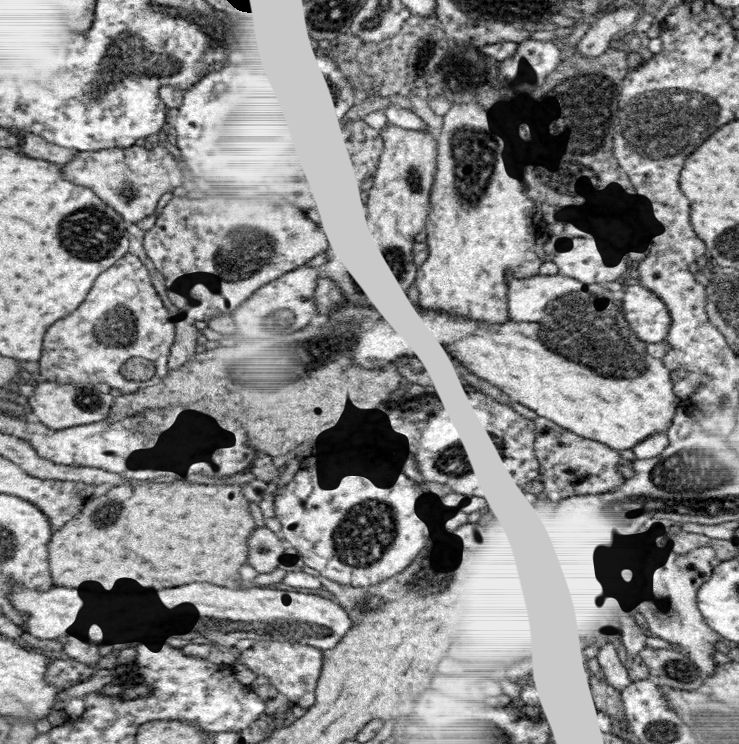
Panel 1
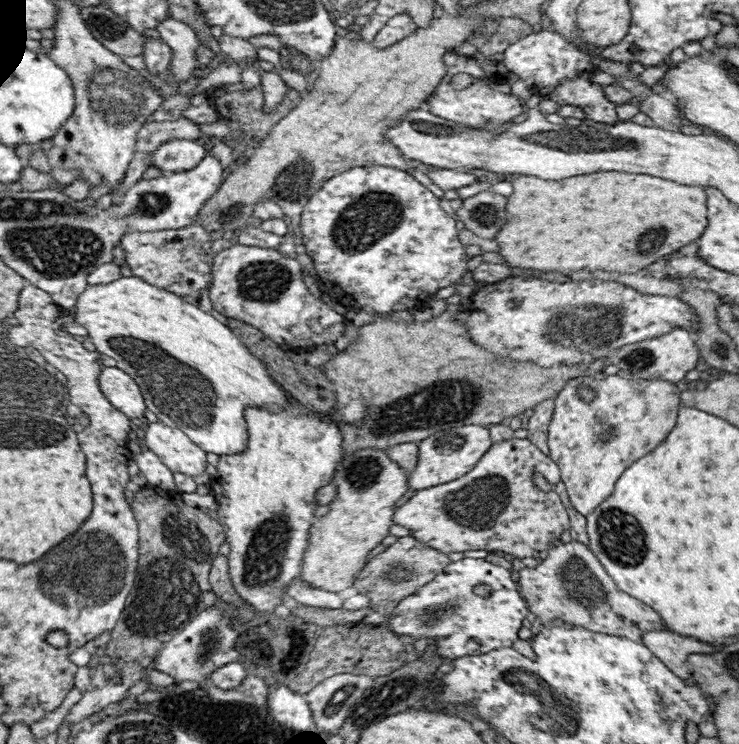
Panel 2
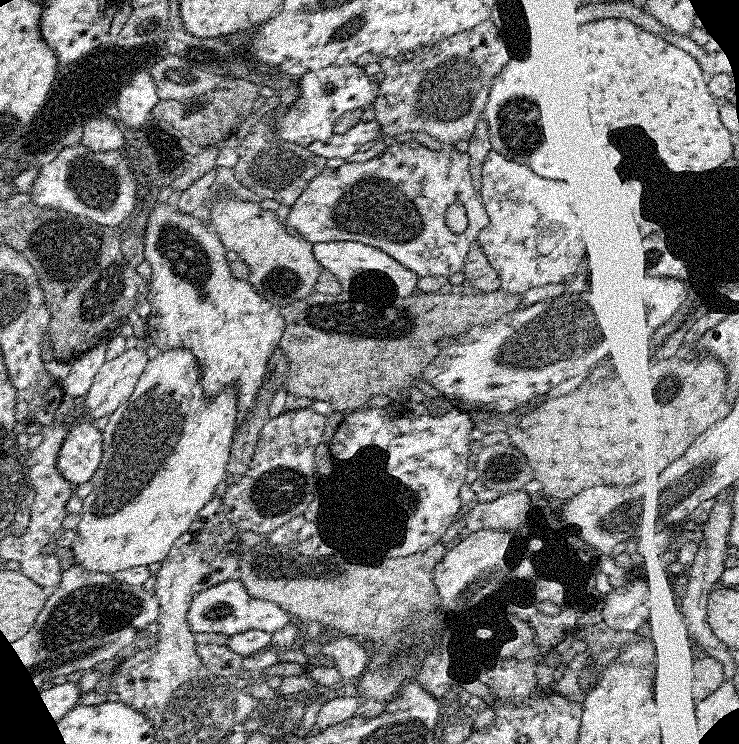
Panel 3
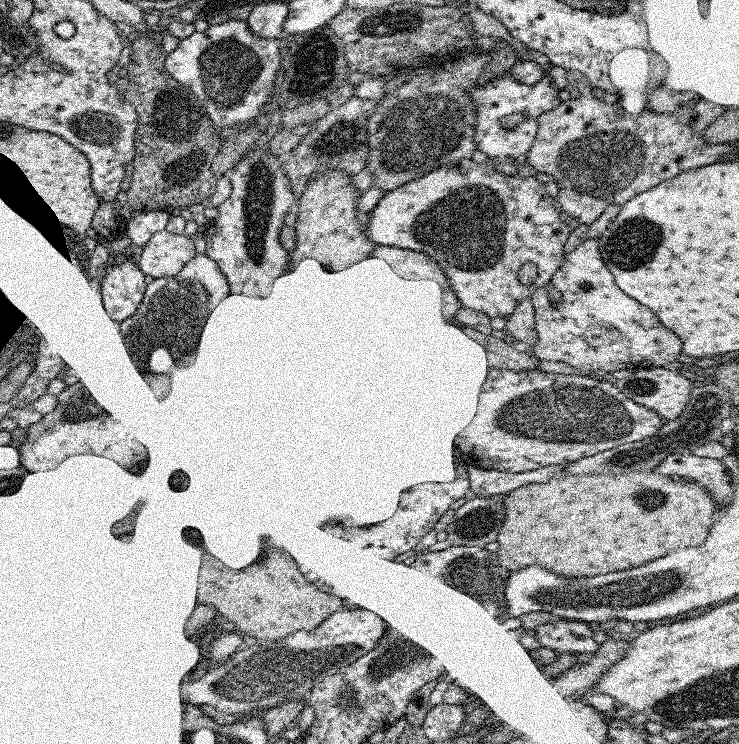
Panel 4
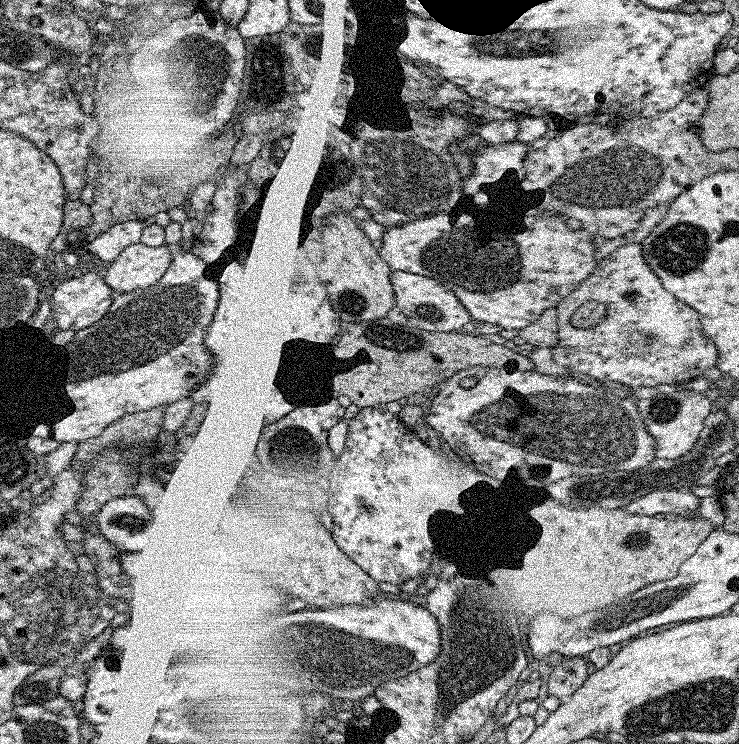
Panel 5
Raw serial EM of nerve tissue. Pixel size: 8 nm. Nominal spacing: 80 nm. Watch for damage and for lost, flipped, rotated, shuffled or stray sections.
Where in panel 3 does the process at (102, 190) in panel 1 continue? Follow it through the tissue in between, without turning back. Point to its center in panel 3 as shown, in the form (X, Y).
(443, 89)

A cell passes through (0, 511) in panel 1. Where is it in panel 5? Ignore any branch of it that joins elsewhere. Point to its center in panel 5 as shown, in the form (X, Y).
(682, 502)

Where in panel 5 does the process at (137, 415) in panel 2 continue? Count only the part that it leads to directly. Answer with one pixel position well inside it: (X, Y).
(82, 302)

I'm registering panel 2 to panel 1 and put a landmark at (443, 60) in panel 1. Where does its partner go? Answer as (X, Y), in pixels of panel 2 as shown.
(277, 658)

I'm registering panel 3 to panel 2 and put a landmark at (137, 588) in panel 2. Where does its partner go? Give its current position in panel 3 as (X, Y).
(45, 265)

